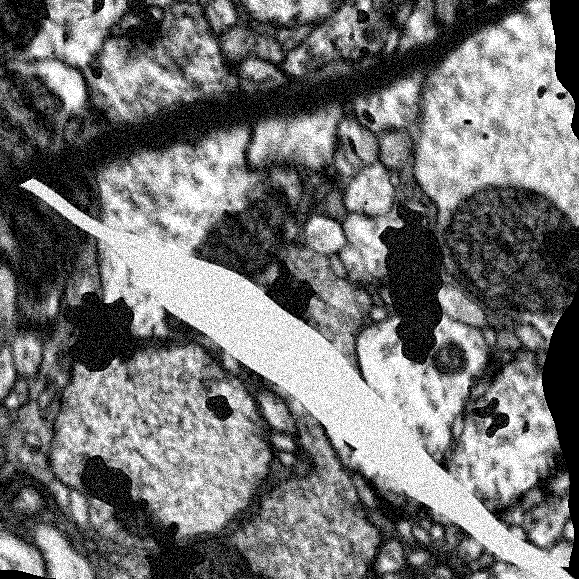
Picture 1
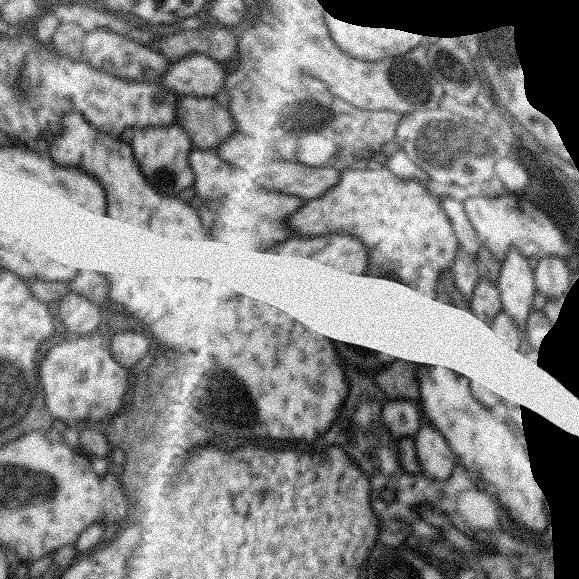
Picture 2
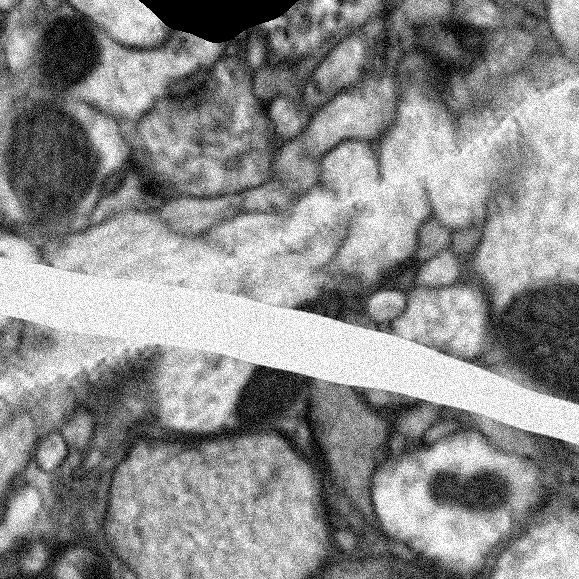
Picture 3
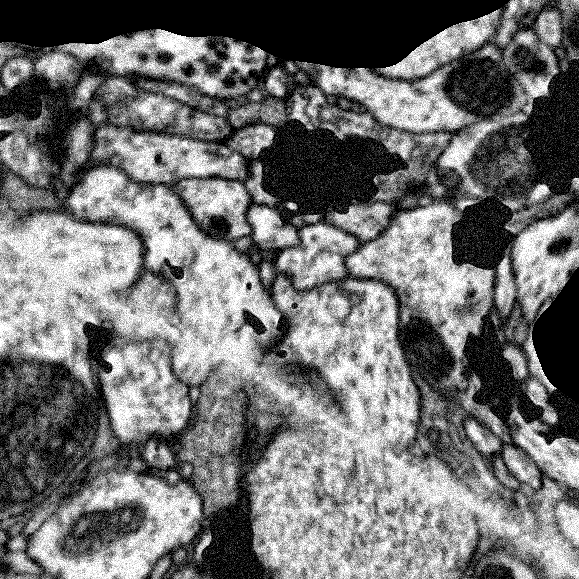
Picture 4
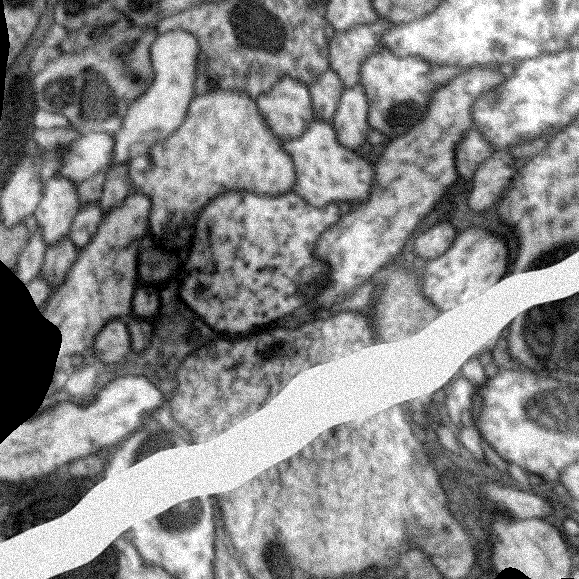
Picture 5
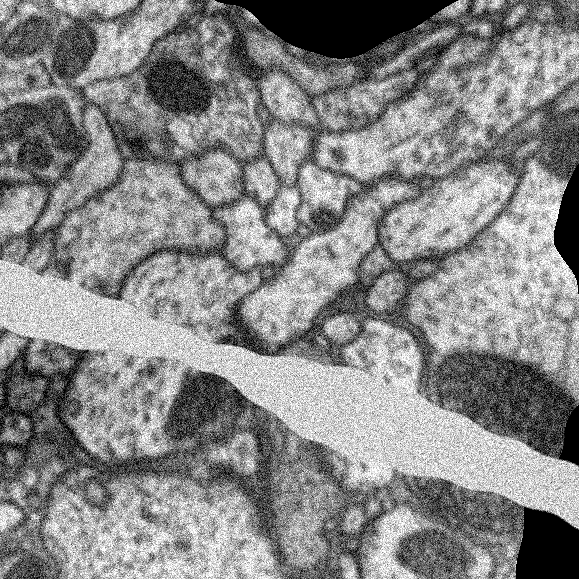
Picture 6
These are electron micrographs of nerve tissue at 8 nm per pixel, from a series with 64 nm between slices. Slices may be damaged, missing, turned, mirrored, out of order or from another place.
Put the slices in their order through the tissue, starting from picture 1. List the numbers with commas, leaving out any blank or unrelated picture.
1, 3, 4, 2, 6, 5

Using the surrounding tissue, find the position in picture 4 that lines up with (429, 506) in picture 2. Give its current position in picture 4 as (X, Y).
(532, 514)

